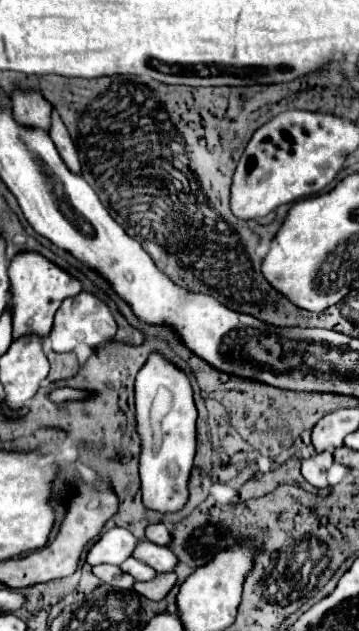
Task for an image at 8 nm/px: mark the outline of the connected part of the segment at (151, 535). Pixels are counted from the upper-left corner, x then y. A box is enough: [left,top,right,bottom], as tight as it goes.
[146,523,172,545]

